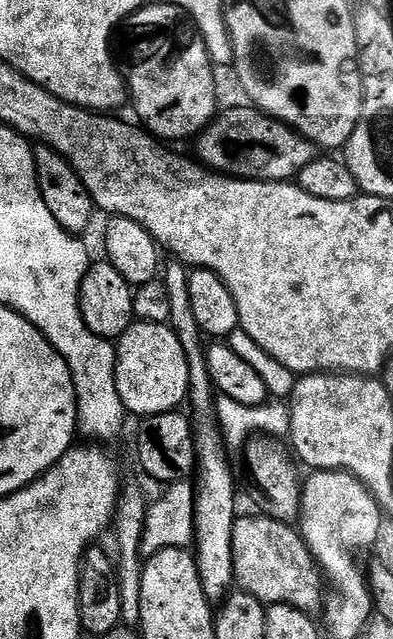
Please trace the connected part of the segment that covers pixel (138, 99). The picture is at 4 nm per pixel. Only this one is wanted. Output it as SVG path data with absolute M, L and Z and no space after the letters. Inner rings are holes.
M192 49L187 56L175 64L171 71L152 73L148 68L138 68L129 76L129 100L143 119L142 127L163 142L183 140L186 136L198 137L216 119L215 112L215 68L211 65L212 53L208 49Z

